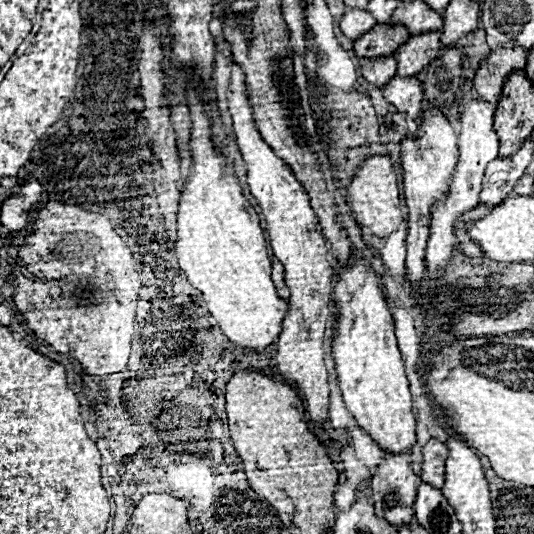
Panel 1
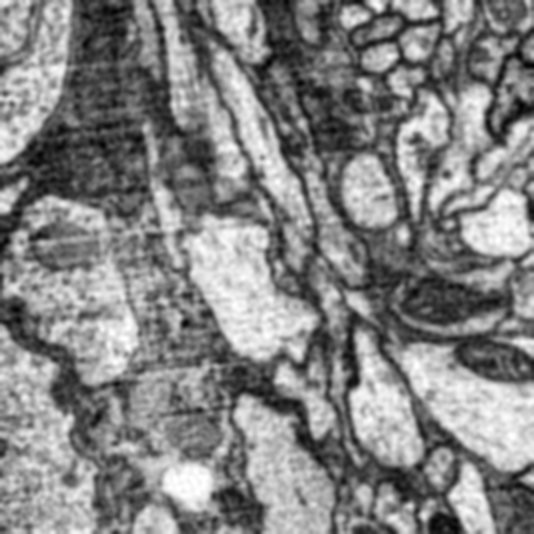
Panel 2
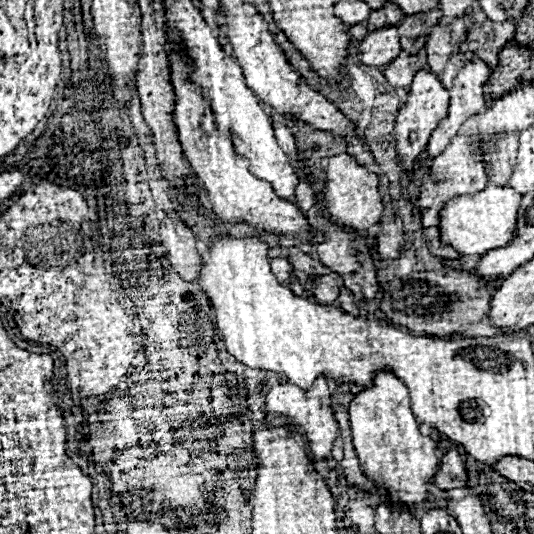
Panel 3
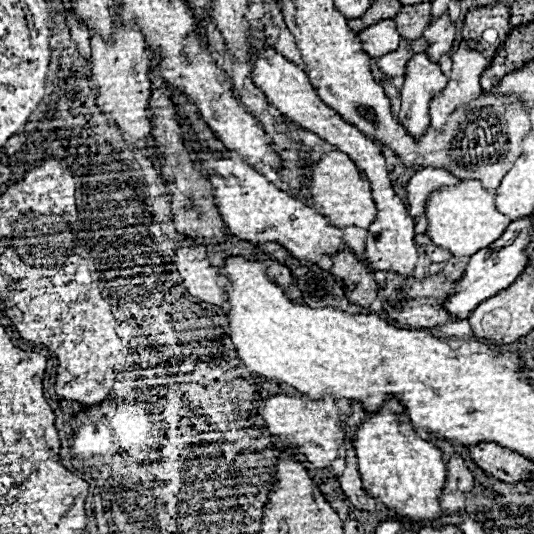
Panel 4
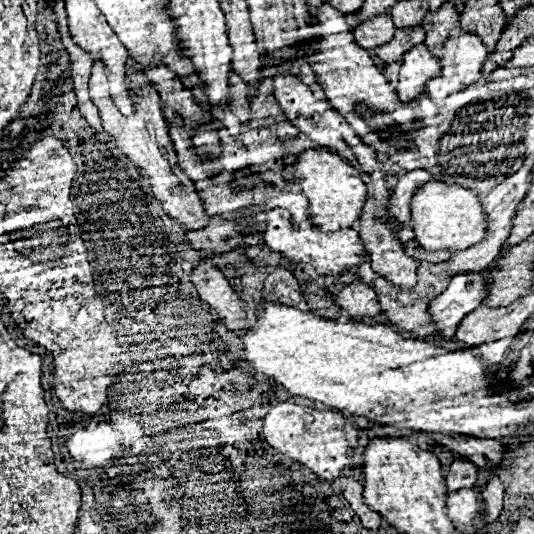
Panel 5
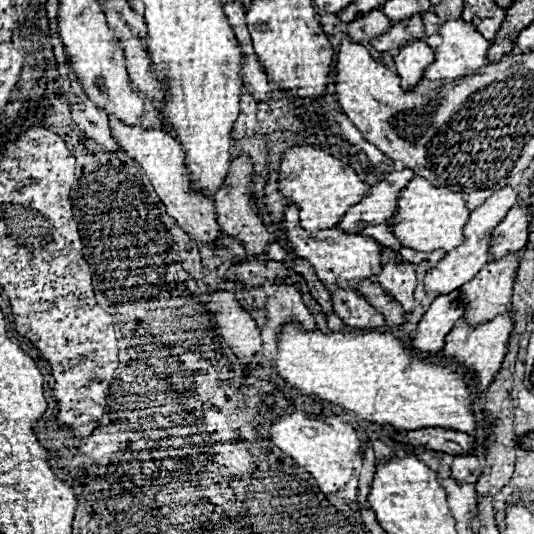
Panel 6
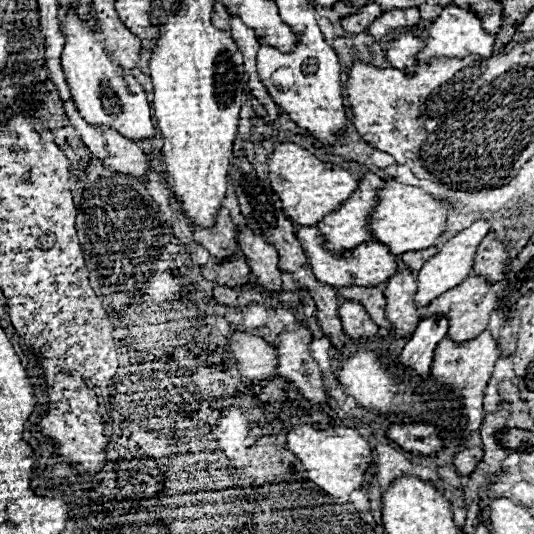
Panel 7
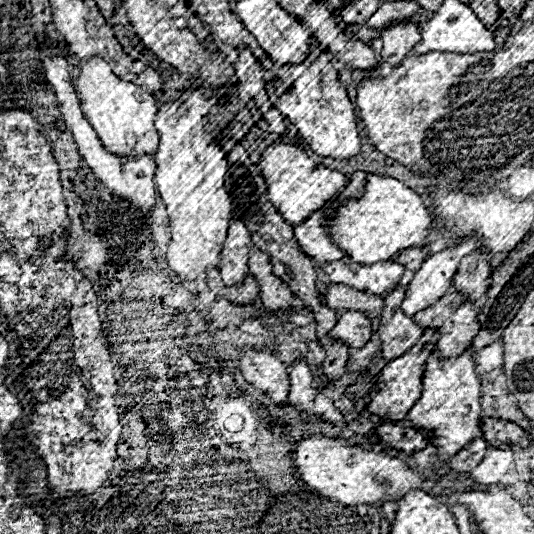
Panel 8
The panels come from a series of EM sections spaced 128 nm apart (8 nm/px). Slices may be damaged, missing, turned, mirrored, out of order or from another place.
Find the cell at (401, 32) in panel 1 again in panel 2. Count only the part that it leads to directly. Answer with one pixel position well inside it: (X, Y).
(385, 28)

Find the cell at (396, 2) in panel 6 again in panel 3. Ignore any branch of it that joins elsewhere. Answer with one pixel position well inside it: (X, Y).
(414, 30)

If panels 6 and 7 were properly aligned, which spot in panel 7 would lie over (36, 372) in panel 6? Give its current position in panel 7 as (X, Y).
(36, 372)

